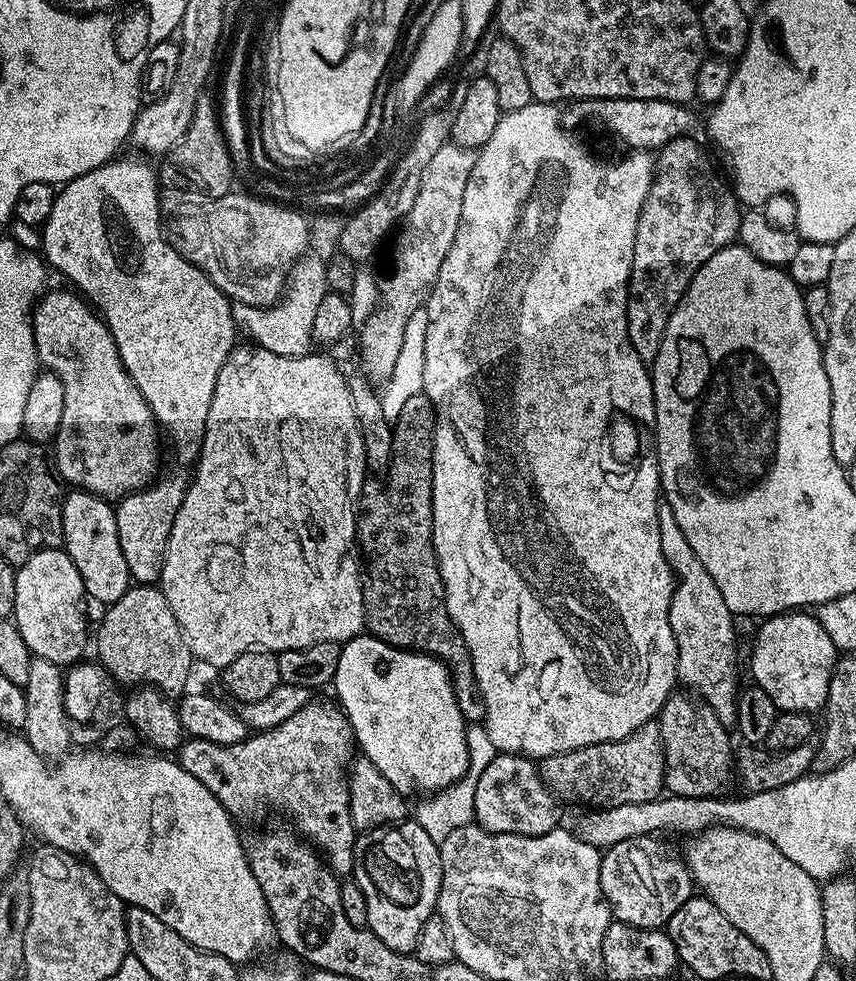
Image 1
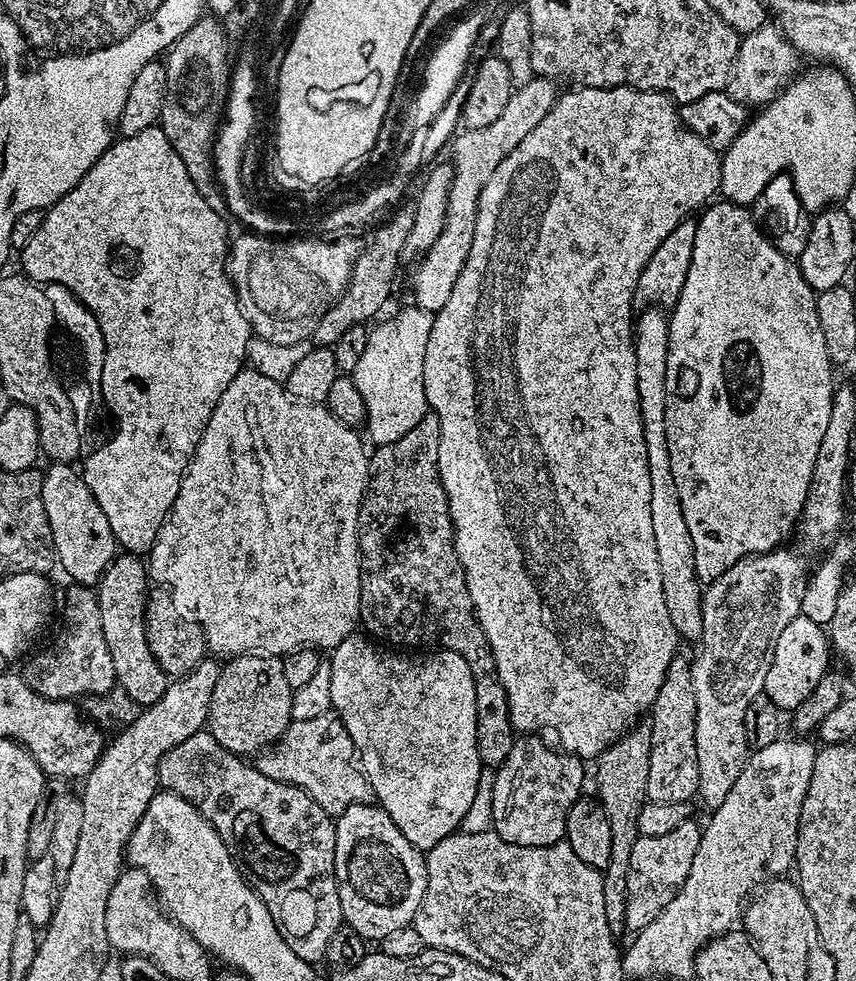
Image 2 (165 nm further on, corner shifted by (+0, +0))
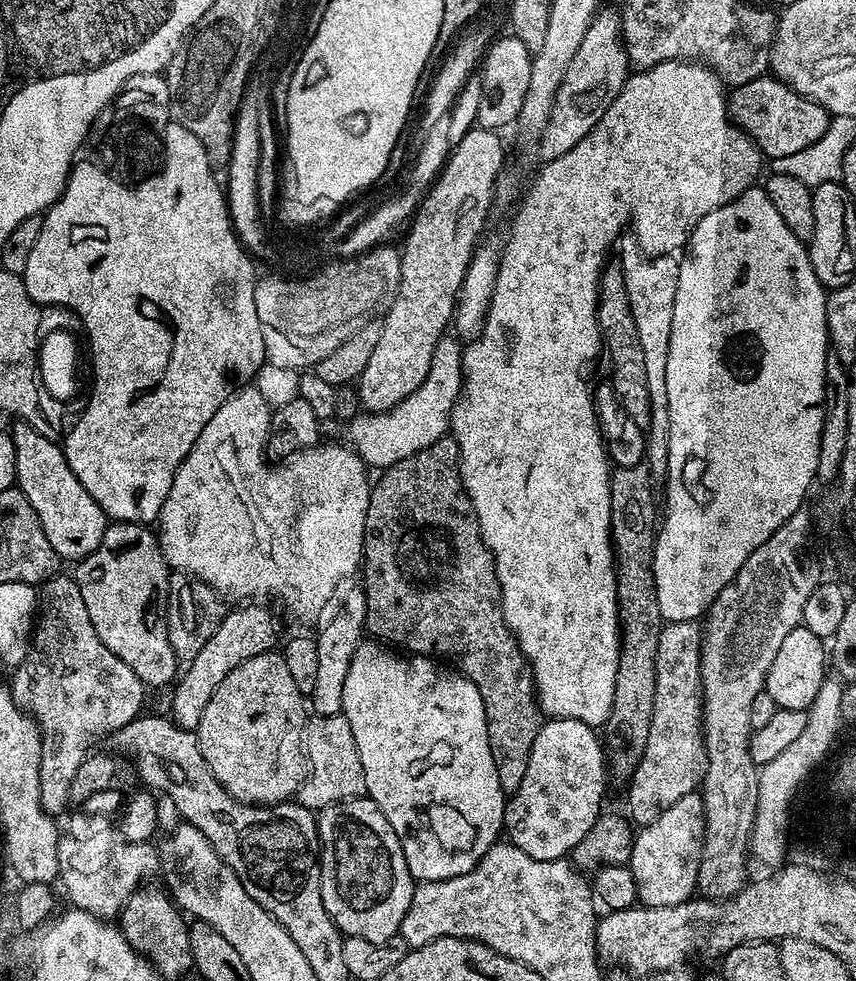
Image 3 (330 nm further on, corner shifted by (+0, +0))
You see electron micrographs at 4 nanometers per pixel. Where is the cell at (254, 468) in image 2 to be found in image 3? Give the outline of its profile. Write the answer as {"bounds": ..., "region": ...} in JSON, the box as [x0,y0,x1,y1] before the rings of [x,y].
{"bounds":[158,386,370,620],"region":[[[245,386],[240,391],[233,392],[222,406],[218,406],[218,414],[214,414],[214,418],[210,418],[210,422],[206,422],[206,430],[202,430],[202,434],[198,434],[198,442],[194,442],[190,454],[186,454],[186,458],[174,474],[170,494],[166,494],[166,502],[162,506],[158,521],[160,549],[169,569],[197,576],[199,580],[206,582],[213,590],[219,592],[221,597],[227,598],[229,601],[232,599],[236,600],[232,602],[248,602],[253,598],[272,595],[274,599],[280,600],[281,606],[294,619],[312,620],[324,607],[327,609],[333,603],[334,597],[341,591],[340,583],[350,579],[355,572],[357,575],[361,571],[364,559],[364,519],[366,509],[368,509],[370,491],[370,476],[368,480],[368,475],[370,472],[364,461],[352,451],[351,447],[345,446],[343,443],[340,445],[317,442],[312,448],[304,448],[301,452],[287,456],[285,460],[269,462],[266,459],[266,445],[268,443],[268,424],[271,420],[272,412],[266,398],[262,398],[262,394],[258,394],[255,386]]]}

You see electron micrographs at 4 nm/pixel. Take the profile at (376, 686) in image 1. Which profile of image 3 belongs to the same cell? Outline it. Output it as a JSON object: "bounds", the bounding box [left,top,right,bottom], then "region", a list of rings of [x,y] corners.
{"bounds":[342,642,506,882],"region":[[[362,642],[358,646],[358,650],[354,654],[354,658],[350,662],[350,671],[346,673],[346,686],[342,686],[342,715],[346,718],[346,722],[350,722],[350,734],[354,734],[354,746],[358,746],[358,758],[362,758],[362,774],[366,778],[366,796],[378,806],[378,810],[386,818],[386,822],[390,822],[390,826],[394,830],[394,834],[398,834],[400,845],[404,851],[406,858],[406,866],[410,870],[413,881],[423,882],[426,880],[449,880],[450,878],[458,878],[458,874],[466,874],[470,870],[476,868],[476,864],[486,854],[486,850],[492,848],[493,844],[501,839],[502,829],[504,826],[504,806],[506,803],[506,794],[502,790],[502,786],[498,782],[498,770],[494,770],[494,754],[490,754],[490,738],[486,734],[486,714],[483,712],[482,694],[478,694],[478,686],[474,686],[474,682],[470,682],[462,673],[453,670],[451,667],[445,666],[443,663],[437,662],[430,656],[417,656],[415,654],[401,654],[399,651],[393,650],[391,647],[385,646],[380,642]]]}

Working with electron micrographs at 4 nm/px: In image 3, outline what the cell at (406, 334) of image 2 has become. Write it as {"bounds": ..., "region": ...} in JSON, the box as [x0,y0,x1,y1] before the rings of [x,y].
{"bounds":[347,334,464,470],"region":[[[445,334],[438,342],[438,346],[434,346],[434,358],[430,362],[430,372],[426,374],[426,380],[418,386],[418,390],[414,390],[406,399],[399,400],[388,412],[368,412],[363,414],[364,416],[354,417],[349,422],[349,441],[347,440],[347,443],[369,469],[383,470],[388,468],[394,462],[438,442],[438,438],[445,436],[450,428],[452,407],[456,405],[456,400],[460,397],[460,388],[464,384],[464,371],[460,362],[461,355],[461,341],[455,335]]]}

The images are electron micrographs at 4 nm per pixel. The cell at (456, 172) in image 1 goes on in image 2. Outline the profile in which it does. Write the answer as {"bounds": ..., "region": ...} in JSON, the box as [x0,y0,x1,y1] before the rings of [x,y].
{"bounds":[412,78,558,310],"region":[[[533,78],[530,82],[519,85],[510,94],[510,102],[506,102],[506,110],[490,126],[482,126],[482,130],[464,130],[451,141],[452,185],[448,195],[446,222],[442,226],[442,234],[433,245],[423,253],[424,261],[416,268],[412,276],[412,292],[416,295],[415,303],[419,307],[435,310],[446,306],[450,294],[454,294],[454,284],[458,282],[458,274],[462,274],[462,266],[466,266],[466,258],[470,254],[470,244],[474,242],[474,228],[478,222],[478,200],[482,188],[498,170],[502,158],[550,114],[556,105],[558,88],[553,81]]]}

